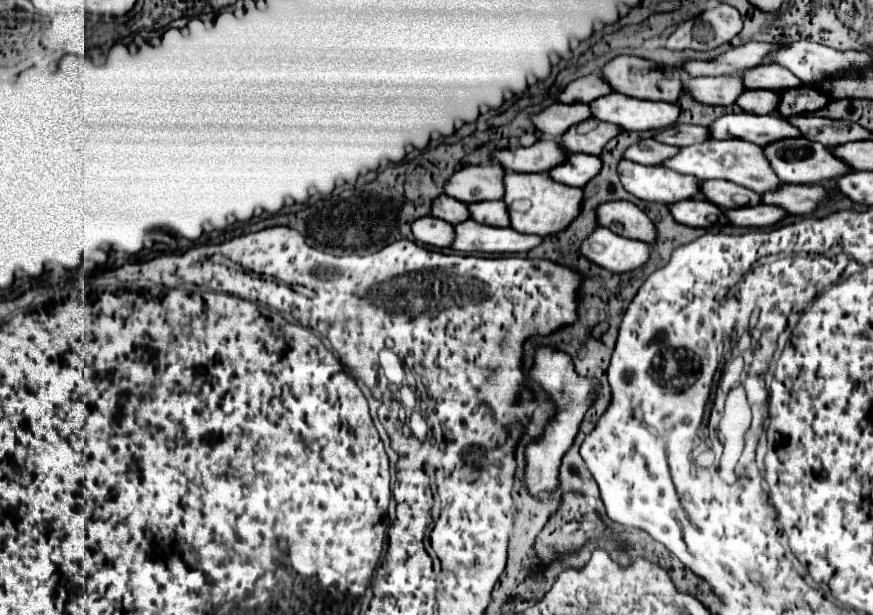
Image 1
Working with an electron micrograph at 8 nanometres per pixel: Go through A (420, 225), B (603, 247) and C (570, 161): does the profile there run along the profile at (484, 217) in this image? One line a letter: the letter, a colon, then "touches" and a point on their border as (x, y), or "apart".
A: apart
B: apart
C: apart

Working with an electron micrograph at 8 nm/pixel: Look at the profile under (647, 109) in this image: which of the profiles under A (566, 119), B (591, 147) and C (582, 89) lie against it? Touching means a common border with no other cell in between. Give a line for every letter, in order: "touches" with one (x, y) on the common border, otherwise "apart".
A: touches (588, 110)
B: touches (607, 122)
C: touches (599, 97)

